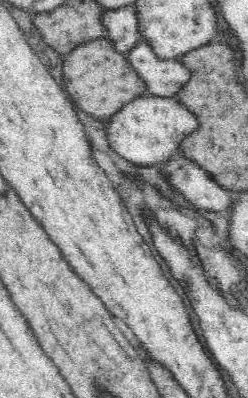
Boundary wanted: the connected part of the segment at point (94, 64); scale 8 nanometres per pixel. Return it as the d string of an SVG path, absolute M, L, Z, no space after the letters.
M105 36L81 42L73 50L69 50L65 54L61 74L67 88L66 95L75 108L84 110L101 122L109 119L123 104L147 94L137 73L126 64L125 53L115 51L113 45L105 40Z

